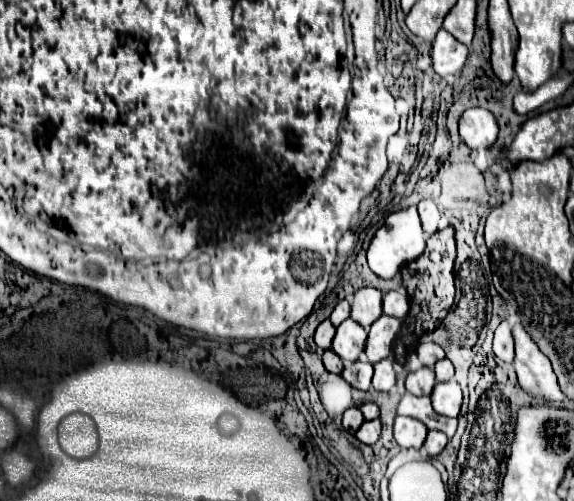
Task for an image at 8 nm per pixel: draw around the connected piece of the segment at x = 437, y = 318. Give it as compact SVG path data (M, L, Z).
M446 227L436 231L428 239L428 247L418 261L412 261L406 267L402 267L402 279L404 279L404 285L408 285L408 295L410 295L410 311L398 335L398 349L396 349L398 353L412 353L414 347L418 345L418 339L424 333L434 331L446 317L448 309L452 307L454 291L456 291L454 289L454 259L456 259L454 229Z

